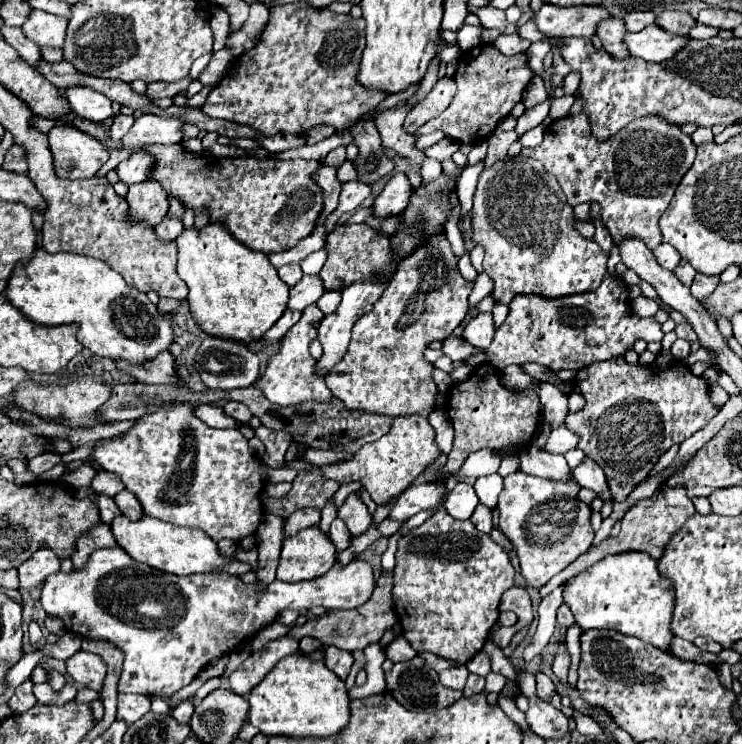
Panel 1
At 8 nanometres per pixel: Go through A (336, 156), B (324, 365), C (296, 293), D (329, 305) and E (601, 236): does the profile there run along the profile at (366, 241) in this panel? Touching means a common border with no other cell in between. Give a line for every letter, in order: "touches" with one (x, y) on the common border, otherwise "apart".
A: apart
B: touches (365, 279)
C: touches (322, 281)
D: touches (333, 289)
E: apart

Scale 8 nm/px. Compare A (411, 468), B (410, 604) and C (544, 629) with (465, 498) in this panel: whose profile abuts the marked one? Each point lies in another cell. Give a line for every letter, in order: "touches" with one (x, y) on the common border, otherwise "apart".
A: apart
B: touches (454, 517)
C: apart

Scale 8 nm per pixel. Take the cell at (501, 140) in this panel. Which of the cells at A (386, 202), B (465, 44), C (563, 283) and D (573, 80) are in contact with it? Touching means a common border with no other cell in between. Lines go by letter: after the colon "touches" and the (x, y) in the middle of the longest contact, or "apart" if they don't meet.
A: apart
B: apart
C: touches (496, 161)
D: apart

